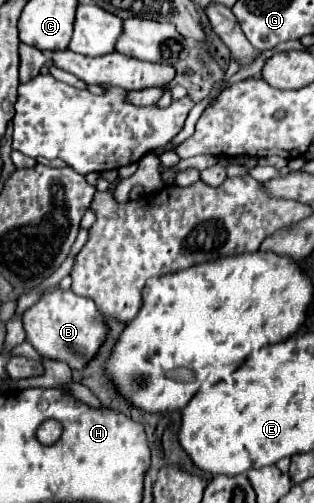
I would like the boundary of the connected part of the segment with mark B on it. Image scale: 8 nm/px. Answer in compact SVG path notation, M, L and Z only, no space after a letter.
M54 288L50 292L44 292L40 300L24 312L22 324L26 330L26 340L36 348L40 356L62 360L72 370L80 370L82 366L86 366L88 358L98 352L106 338L106 324L100 318L96 304L84 296L74 294L72 290Z

